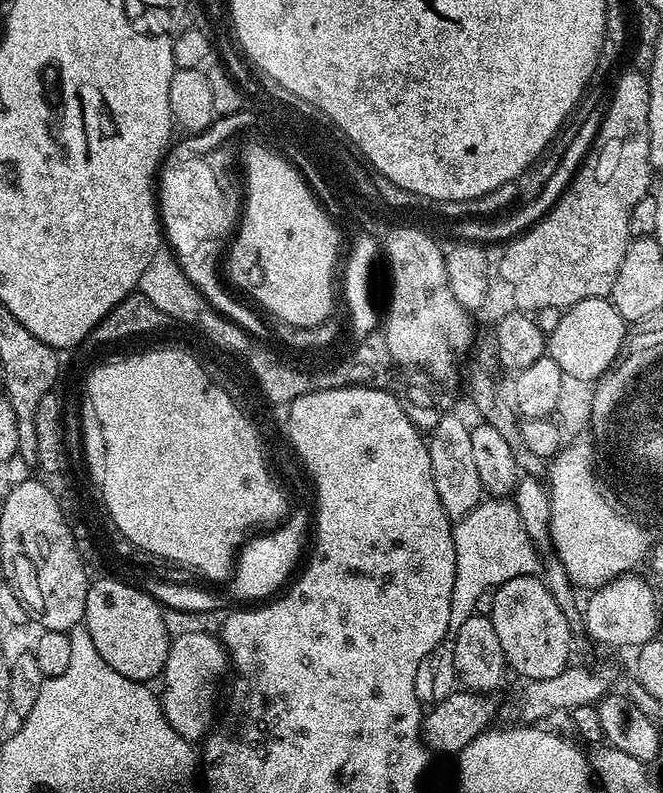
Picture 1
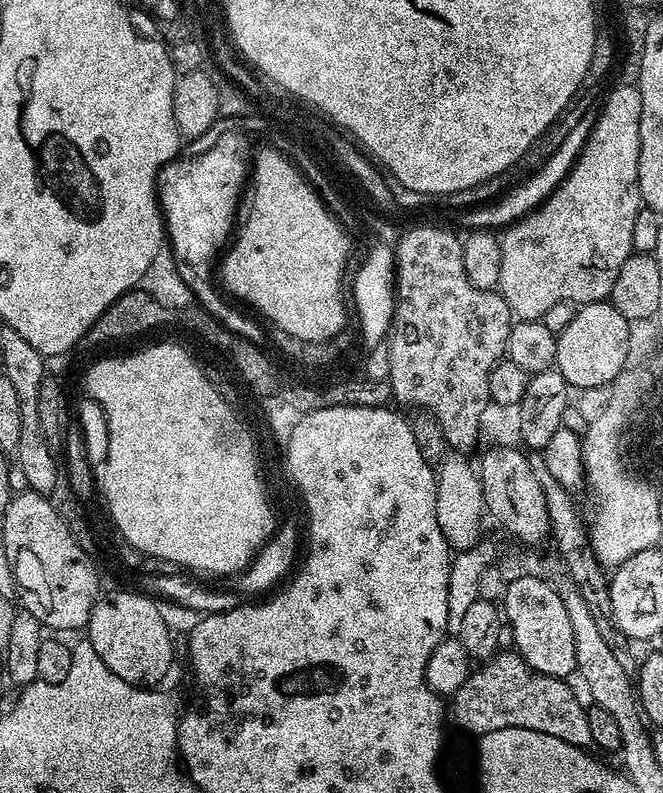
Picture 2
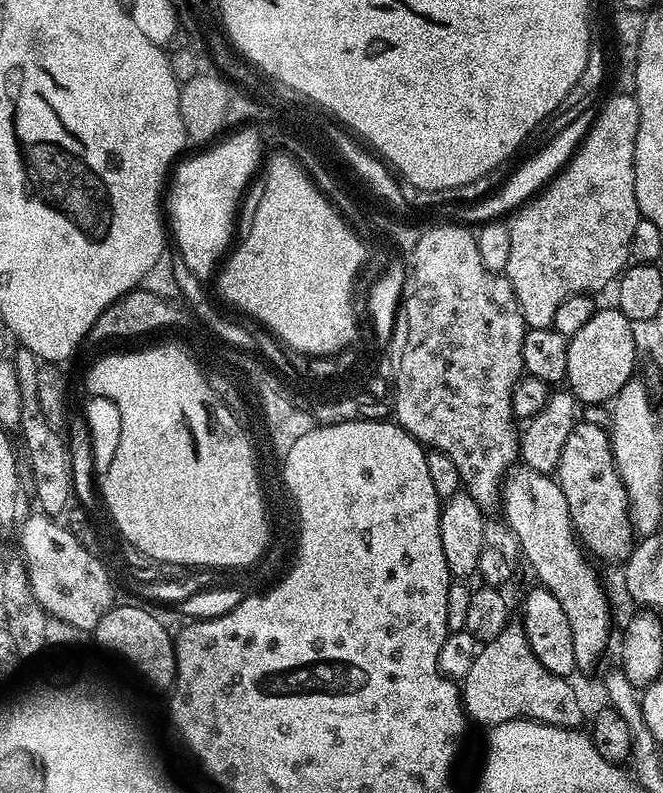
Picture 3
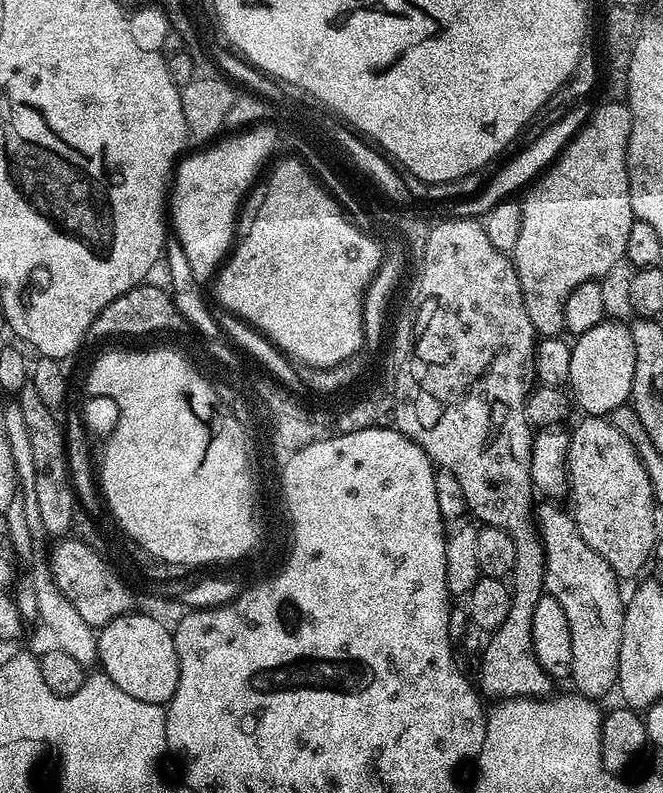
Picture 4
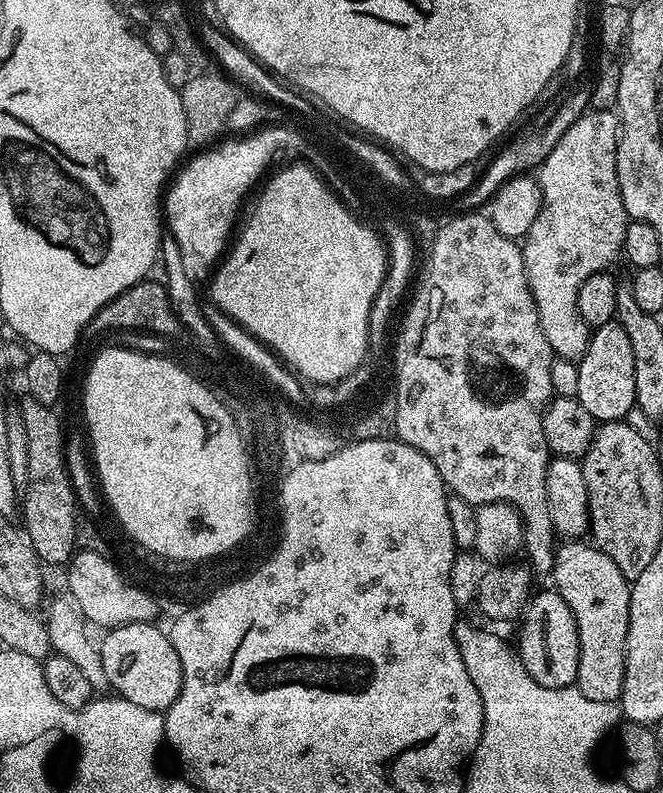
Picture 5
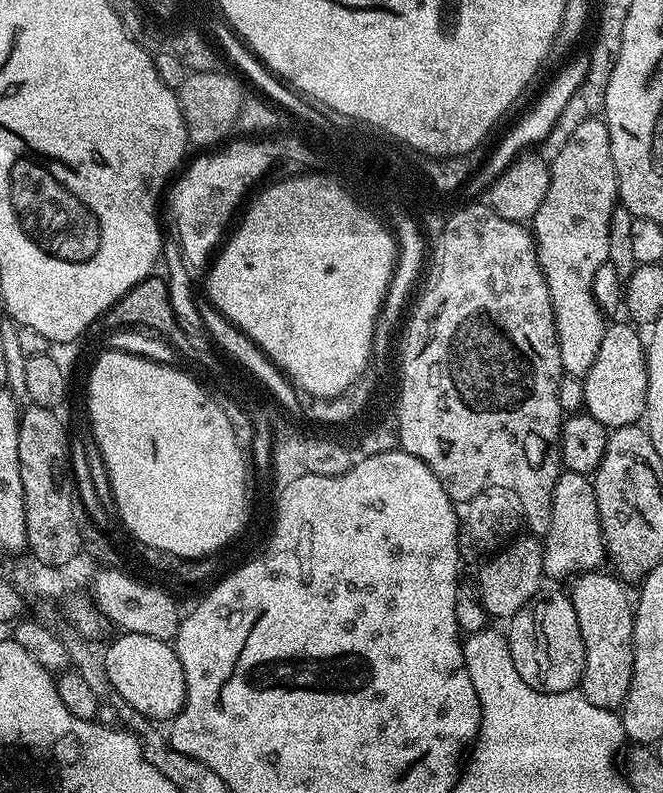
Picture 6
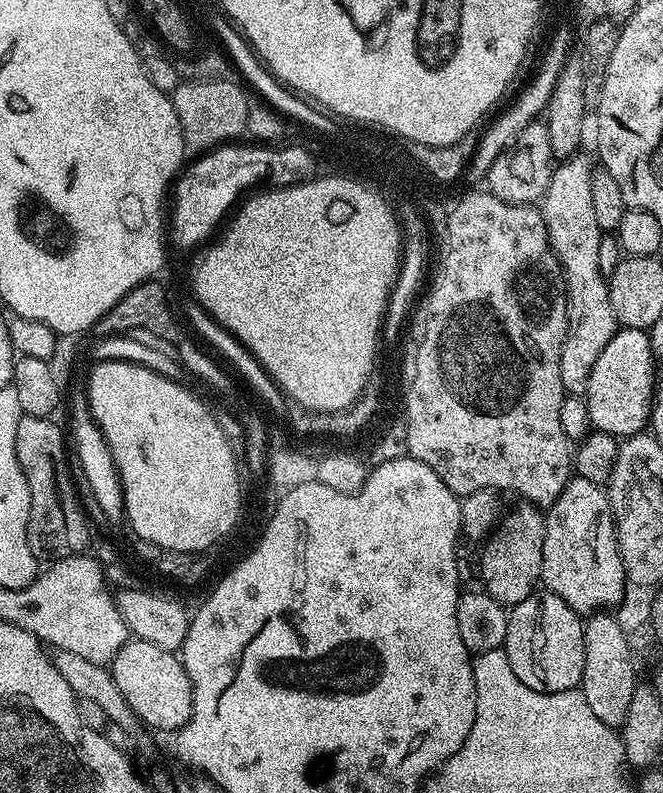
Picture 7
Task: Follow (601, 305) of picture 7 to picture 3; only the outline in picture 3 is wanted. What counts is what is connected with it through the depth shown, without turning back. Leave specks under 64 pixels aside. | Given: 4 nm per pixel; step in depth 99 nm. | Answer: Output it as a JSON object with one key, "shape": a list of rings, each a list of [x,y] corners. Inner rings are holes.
{"shape":[[[612,94],[612,97],[605,102],[601,108],[595,113],[593,124],[590,126],[588,133],[585,134],[584,140],[577,146],[572,157],[567,164],[559,172],[556,173],[546,187],[537,192],[527,203],[523,203],[515,211],[511,213],[510,219],[507,221],[510,230],[510,258],[506,262],[504,272],[508,277],[508,281],[512,283],[514,294],[518,298],[518,306],[522,310],[522,318],[528,328],[550,328],[553,327],[552,319],[558,306],[562,305],[572,295],[578,295],[592,290],[590,288],[604,285],[617,279],[620,273],[624,271],[629,263],[630,257],[630,237],[634,234],[634,226],[638,226],[638,222],[642,219],[640,215],[640,207],[636,201],[634,194],[634,146],[638,138],[638,102],[635,95],[632,94]]]}

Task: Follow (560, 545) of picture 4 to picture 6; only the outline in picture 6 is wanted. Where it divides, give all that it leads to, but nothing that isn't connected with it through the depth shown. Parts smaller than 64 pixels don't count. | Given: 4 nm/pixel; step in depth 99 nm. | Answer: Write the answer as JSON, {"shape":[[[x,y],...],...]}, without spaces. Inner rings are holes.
{"shape":[[[604,570],[582,572],[571,581],[571,584],[572,605],[574,614],[578,614],[578,626],[582,630],[584,643],[584,676],[580,680],[579,687],[584,696],[590,702],[594,702],[594,706],[619,709],[630,690],[634,662],[633,601],[624,593],[625,585],[615,575],[607,576]]]}

